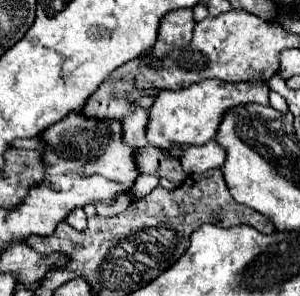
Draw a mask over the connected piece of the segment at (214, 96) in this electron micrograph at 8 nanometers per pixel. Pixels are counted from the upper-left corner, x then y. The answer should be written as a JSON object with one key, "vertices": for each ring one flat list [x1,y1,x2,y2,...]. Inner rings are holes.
{"vertices":[[219,79,199,81,187,89,179,91,159,91,153,107,149,109,149,123,147,123,147,143,159,149,171,149,173,145,187,147,187,145,205,145,215,137,219,121,229,107,241,103,263,103,267,105,269,85,263,81,251,83,223,83]]}

